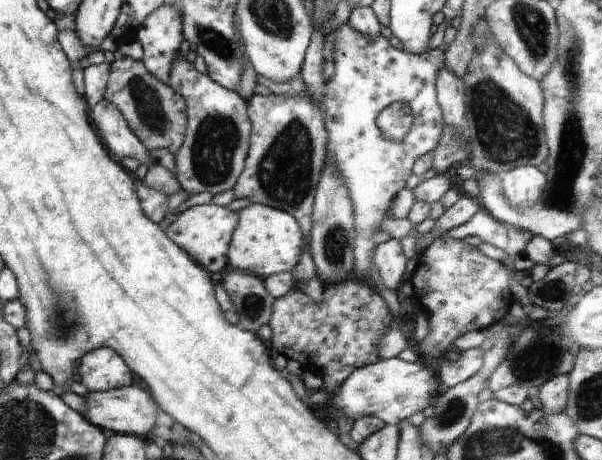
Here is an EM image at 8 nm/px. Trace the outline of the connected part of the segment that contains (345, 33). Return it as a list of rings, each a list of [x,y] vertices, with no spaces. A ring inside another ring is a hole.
[[[349,22],[335,32],[334,62],[329,66],[334,69],[334,76],[324,86],[321,108],[328,132],[326,152],[334,160],[338,174],[344,178],[354,206],[356,238],[352,275],[369,280],[377,245],[372,236],[390,214],[396,194],[406,187],[406,180],[412,175],[418,157],[433,152],[442,136],[445,122],[435,82],[438,70],[445,64],[445,51],[438,48],[410,54],[392,46],[383,35],[370,38],[360,34]],[[396,101],[409,104],[413,116],[410,132],[400,142],[386,138],[376,124],[380,112]]]

